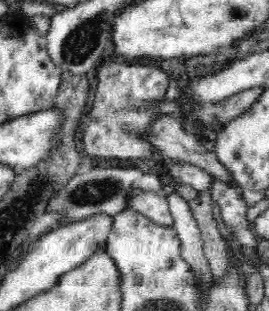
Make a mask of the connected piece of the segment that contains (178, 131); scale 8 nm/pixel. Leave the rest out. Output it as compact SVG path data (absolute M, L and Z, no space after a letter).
M161 117L155 121L149 140L161 157L171 157L177 162L201 167L209 171L215 180L221 180L239 191L241 200L245 199L244 189L236 185L233 175L228 172L216 153L207 151L204 144L195 138L194 131L187 130L170 117Z

